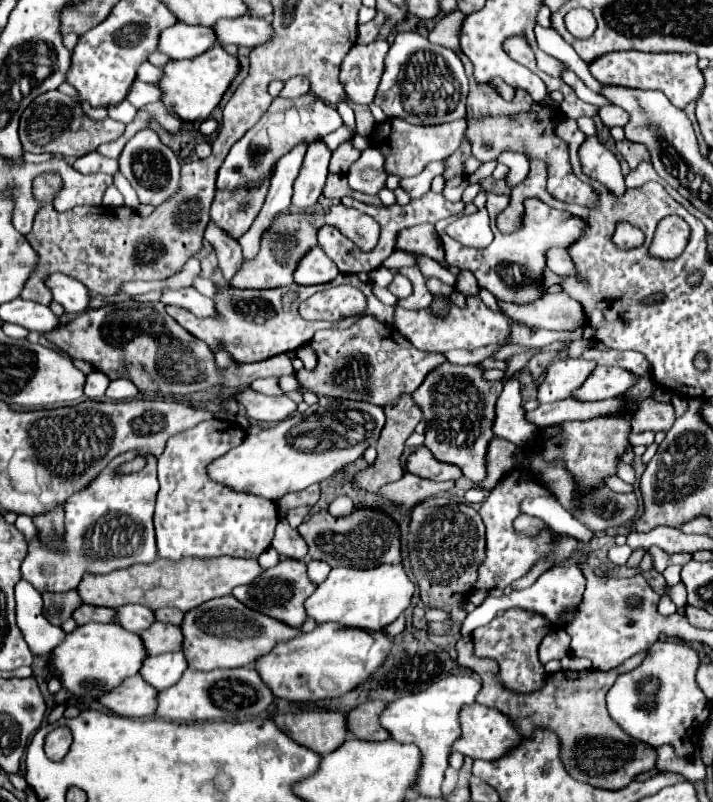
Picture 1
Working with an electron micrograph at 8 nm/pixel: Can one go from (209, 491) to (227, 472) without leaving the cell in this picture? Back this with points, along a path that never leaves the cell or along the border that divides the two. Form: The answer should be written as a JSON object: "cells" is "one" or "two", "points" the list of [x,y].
{"cells":"two","points":[[236,446],[227,454],[210,462],[210,465],[206,466],[206,472],[210,480],[222,486],[230,487],[232,490],[246,493]]}

